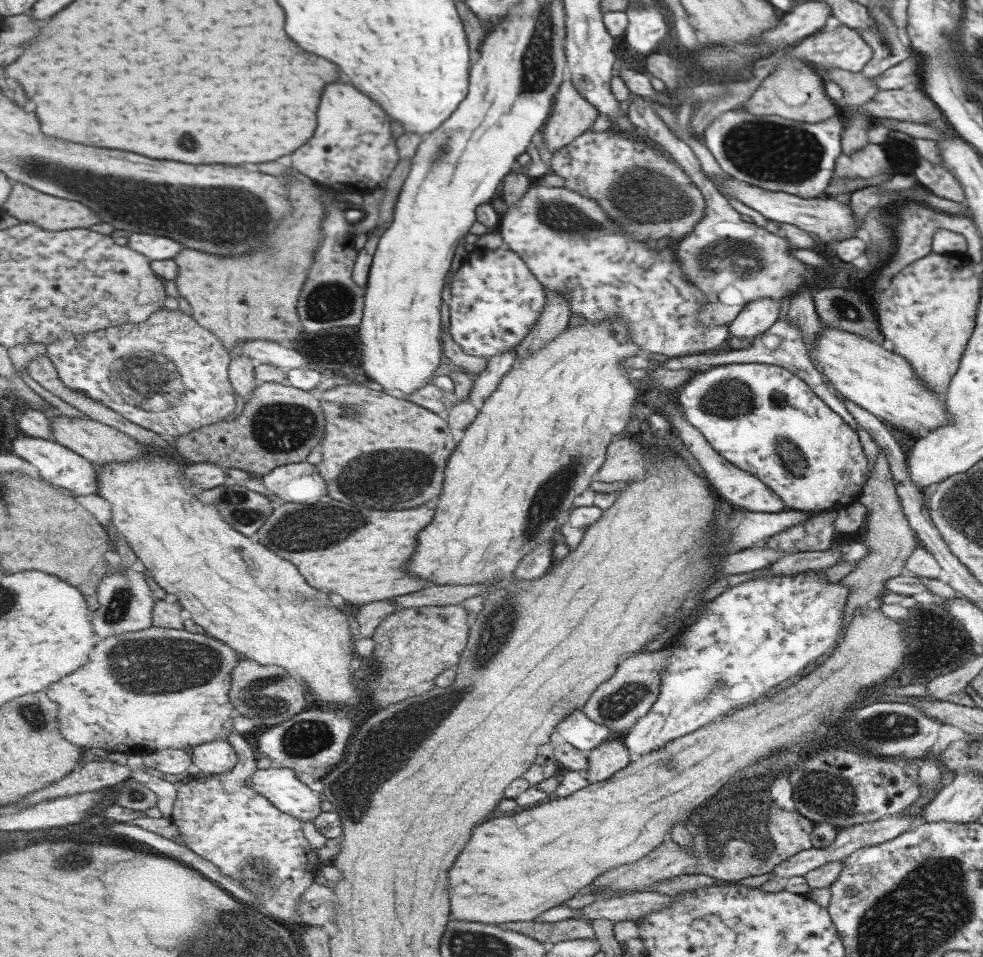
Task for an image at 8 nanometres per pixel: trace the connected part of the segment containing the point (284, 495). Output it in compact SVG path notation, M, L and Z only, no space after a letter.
M307 461L277 467L262 477L264 485L283 502L313 504L328 494L318 465Z

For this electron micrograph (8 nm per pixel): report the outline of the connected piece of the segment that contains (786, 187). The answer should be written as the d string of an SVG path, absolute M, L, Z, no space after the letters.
M740 106L712 119L700 141L711 152L719 168L732 179L770 191L815 199L823 194L827 176L831 178L835 158L841 152L841 129L837 116L815 124L799 124L779 116L757 116Z

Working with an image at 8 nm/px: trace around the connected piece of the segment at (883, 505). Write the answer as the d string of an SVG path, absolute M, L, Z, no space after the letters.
M882 450L879 451L879 455L877 455L877 459L875 459L875 464L872 466L872 469L869 474L870 475L866 481L866 485L861 490L861 493L859 494L859 496L856 499L856 501L859 504L862 504L864 507L866 507L866 510L867 510L867 513L866 513L867 532L866 532L866 535L865 535L865 532L863 532L863 543L862 544L864 546L866 545L866 550L868 550L868 551L866 552L865 556L862 556L857 561L857 563L854 566L855 569L851 570L847 575L845 575L840 580L840 584L844 584L848 588L848 595L846 598L846 604L844 606L845 616L844 616L844 622L843 622L844 628L843 628L842 632L844 632L844 629L845 629L846 625L848 624L848 620L853 615L854 610L861 609L862 607L870 606L873 600L877 600L877 601L879 601L879 603L885 603L885 604L887 604L887 602L889 602L889 604L898 604L897 600L899 600L899 598L905 597L902 594L897 594L894 592L889 592L889 596L887 596L887 594L884 593L885 588L883 586L883 581L893 578L894 576L897 576L899 574L902 574L905 559L916 549L917 546L919 546L919 542L916 538L915 531L909 526L909 523L907 522L907 519L905 518L904 512L902 511L902 506L900 505L899 497L897 496L897 493L895 492L895 488L896 488L895 482L893 482L893 480L892 480L890 469L888 468L888 462L887 462L887 459L885 458L885 455L882 453Z

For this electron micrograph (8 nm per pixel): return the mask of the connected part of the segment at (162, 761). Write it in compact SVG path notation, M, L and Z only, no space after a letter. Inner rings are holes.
M159 749L153 753L142 754L144 764L167 774L186 774L194 770L192 755L183 749Z

